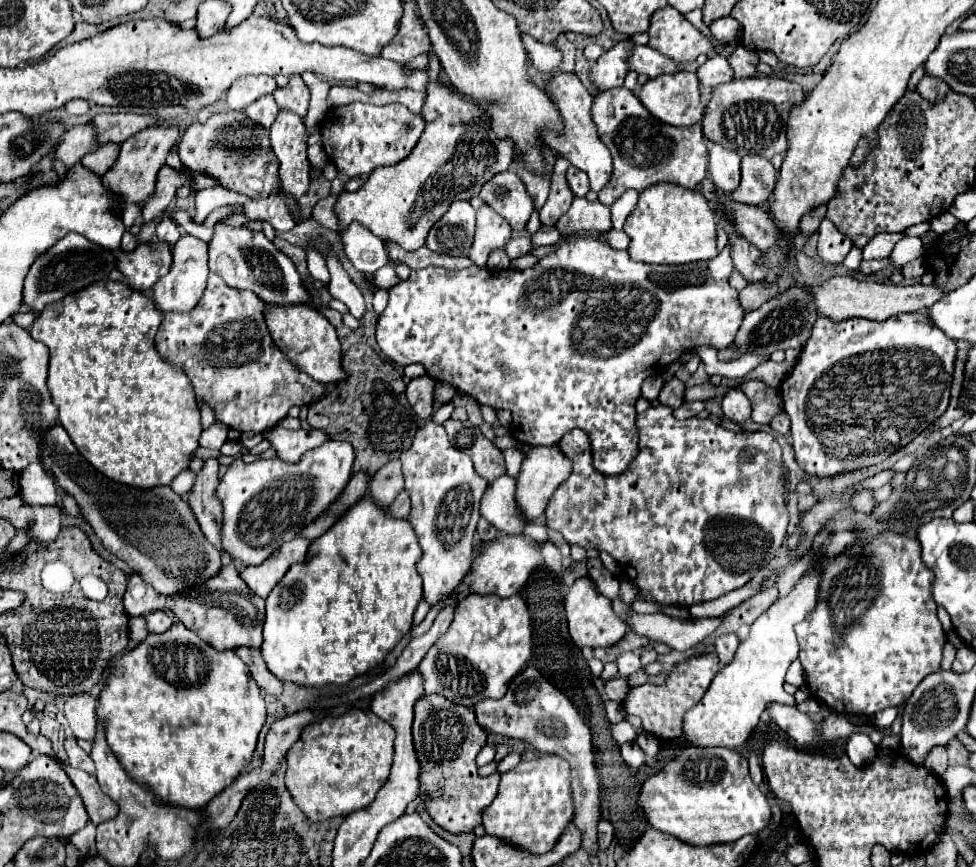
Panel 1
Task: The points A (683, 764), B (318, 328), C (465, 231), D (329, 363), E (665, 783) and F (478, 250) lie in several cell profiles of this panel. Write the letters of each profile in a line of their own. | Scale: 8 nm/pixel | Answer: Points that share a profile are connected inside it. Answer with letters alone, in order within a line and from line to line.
A E
B D
C
F

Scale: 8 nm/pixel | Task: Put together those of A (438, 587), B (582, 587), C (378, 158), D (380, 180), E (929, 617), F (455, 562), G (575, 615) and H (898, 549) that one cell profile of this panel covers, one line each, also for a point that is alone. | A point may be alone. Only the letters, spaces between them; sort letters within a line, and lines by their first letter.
A F
B G
C
D
E H

